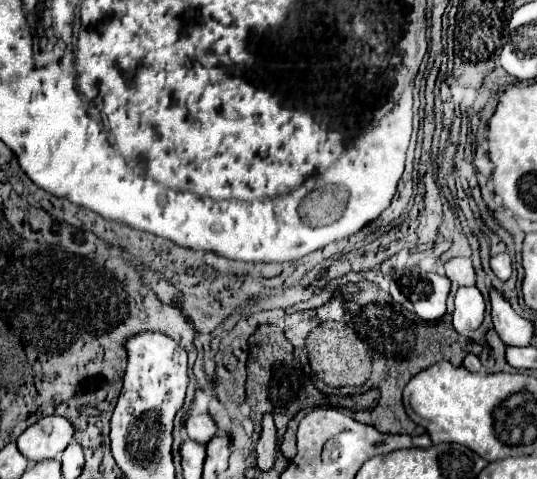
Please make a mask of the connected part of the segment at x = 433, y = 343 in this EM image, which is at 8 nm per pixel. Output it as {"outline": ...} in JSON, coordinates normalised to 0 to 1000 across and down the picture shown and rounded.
{"outline":[[[685,585],[652,589],[652,593],[633,597],[622,610],[622,622],[607,639],[588,643],[577,660],[581,664],[574,664],[574,668],[585,668],[588,676],[596,676],[603,668],[644,672],[652,685],[659,685],[667,693],[667,701],[685,718],[685,727],[693,735],[693,785],[678,806],[682,806],[682,814],[693,806],[704,806],[711,827],[696,856],[674,860],[674,881],[685,881],[700,898],[719,902],[719,906],[767,906],[767,910],[790,906],[793,898],[782,894],[778,885],[771,885],[760,873],[760,864],[752,860],[749,814],[767,785],[775,785],[790,768],[804,764],[808,756],[838,752],[845,764],[860,760],[860,752],[872,735],[875,710],[857,701],[842,685],[842,660],[831,656],[823,668],[790,672],[752,643],[741,647],[741,635],[730,626],[730,618]]]}

